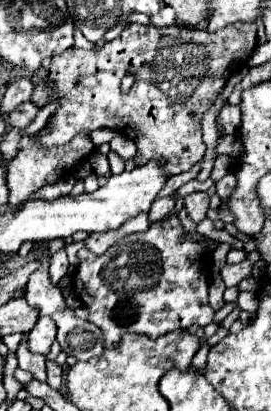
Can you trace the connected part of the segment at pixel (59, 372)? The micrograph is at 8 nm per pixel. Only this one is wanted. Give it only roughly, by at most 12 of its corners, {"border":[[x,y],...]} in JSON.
{"border":[[47,361],[47,383],[53,389],[63,385],[63,369]]}

